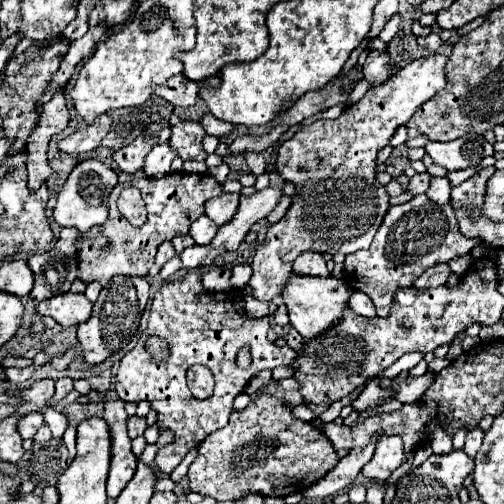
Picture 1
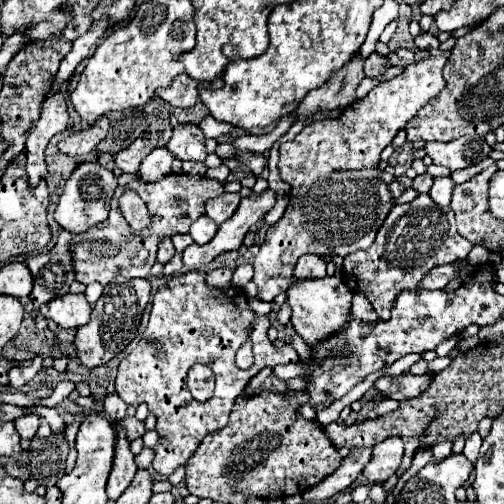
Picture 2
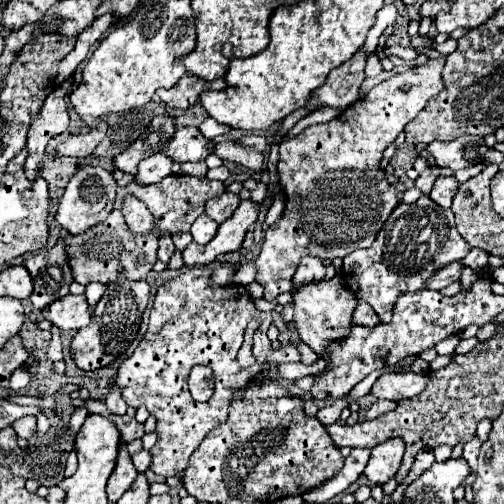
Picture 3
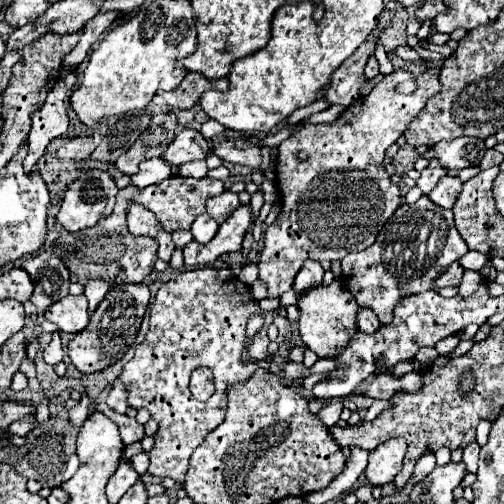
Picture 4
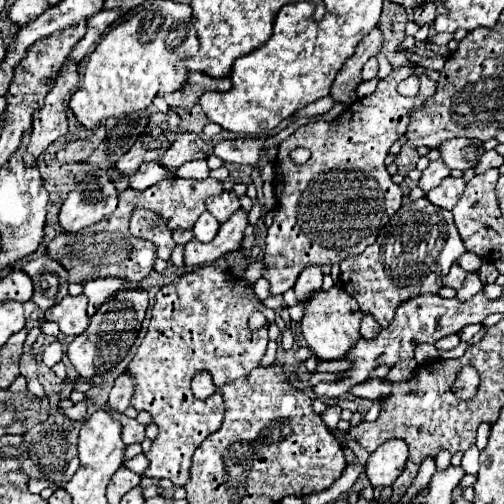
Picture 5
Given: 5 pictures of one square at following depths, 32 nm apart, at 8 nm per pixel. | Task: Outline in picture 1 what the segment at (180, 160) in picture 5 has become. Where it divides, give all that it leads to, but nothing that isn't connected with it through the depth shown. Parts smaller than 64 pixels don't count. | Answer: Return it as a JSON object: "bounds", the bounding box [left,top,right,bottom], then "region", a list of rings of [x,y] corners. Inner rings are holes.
{"bounds":[170,120,208,160],"region":[[[180,120],[172,126],[170,146],[178,150],[178,156],[182,160],[204,160],[208,154],[202,148],[202,138],[206,136],[206,130],[196,120]]]}

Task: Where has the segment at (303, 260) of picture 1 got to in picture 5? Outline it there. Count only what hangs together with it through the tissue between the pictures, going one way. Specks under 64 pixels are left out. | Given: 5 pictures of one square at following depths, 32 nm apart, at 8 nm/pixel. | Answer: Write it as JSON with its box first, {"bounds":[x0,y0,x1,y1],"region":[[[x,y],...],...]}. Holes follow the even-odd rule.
{"bounds":[294,264,322,302],"region":[[[310,264],[308,268],[304,268],[304,272],[300,272],[296,284],[294,284],[294,292],[298,302],[304,302],[312,292],[322,288],[322,268]]]}

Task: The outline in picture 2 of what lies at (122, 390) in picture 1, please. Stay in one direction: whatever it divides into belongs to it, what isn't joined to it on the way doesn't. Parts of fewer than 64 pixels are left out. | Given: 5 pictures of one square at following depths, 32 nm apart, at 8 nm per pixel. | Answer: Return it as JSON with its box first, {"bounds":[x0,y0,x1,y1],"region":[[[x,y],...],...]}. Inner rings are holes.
{"bounds":[116,270,298,476],"region":[[[190,270],[178,278],[170,278],[156,290],[144,338],[120,362],[116,374],[116,394],[132,406],[146,402],[150,412],[154,412],[158,418],[156,430],[160,438],[166,440],[154,446],[156,456],[152,468],[156,472],[170,476],[190,458],[206,434],[224,428],[236,396],[244,392],[250,378],[262,368],[274,368],[278,364],[290,364],[298,360],[298,354],[290,344],[276,348],[268,340],[268,322],[268,316],[256,316],[248,308],[242,288],[212,290],[206,286],[204,272],[200,270]],[[248,338],[254,346],[254,364],[248,370],[240,370],[236,366],[236,352]],[[150,340],[156,340],[160,348],[152,348]],[[196,362],[212,368],[216,376],[214,396],[206,402],[194,400],[188,390],[188,370]]]}

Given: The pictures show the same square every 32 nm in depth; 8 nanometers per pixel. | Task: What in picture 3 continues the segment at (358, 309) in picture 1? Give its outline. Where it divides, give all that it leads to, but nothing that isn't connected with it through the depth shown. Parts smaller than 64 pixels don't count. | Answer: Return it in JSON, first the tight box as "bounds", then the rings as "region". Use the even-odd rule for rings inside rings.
{"bounds":[354,300,380,328],"region":[[[356,300],[356,314],[354,314],[354,322],[372,328],[372,326],[376,326],[380,320],[378,320],[376,312],[372,312],[372,306],[364,304],[362,300]]]}

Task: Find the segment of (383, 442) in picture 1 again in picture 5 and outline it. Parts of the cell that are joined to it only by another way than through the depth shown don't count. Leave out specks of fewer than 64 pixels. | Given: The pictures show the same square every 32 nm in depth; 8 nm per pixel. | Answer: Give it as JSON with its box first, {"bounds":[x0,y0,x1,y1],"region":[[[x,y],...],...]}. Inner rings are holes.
{"bounds":[366,438,408,488],"region":[[[394,438],[384,442],[376,452],[370,454],[368,464],[366,464],[366,476],[370,484],[376,488],[382,486],[392,486],[394,480],[400,476],[404,470],[404,462],[408,458],[408,446],[404,440]]]}

